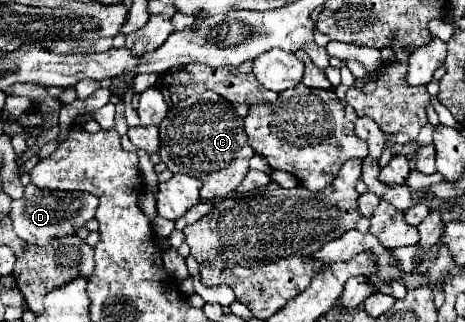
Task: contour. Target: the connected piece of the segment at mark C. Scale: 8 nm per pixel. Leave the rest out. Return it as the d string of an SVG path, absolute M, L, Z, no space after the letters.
M206 90L202 102L182 108L174 106L168 110L166 118L160 122L158 154L172 174L188 174L200 180L202 198L214 200L224 198L242 182L254 150L248 146L248 136L244 128L240 128L240 118L236 116L230 102Z

